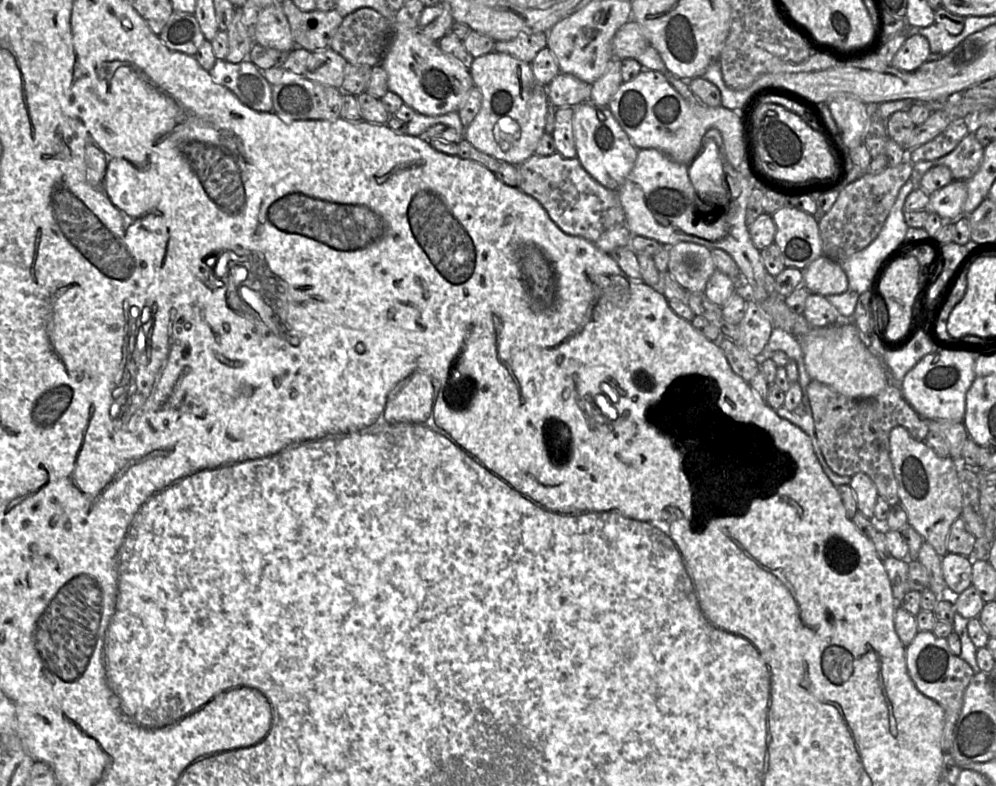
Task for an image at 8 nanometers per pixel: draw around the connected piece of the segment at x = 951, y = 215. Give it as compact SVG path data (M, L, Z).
M953 180L935 193L929 195L929 210L943 220L957 220L963 214L967 198L966 181Z

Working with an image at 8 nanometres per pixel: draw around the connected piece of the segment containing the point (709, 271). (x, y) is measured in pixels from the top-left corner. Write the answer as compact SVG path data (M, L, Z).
M692 242L669 247L668 272L688 292L704 292L716 267L711 249Z

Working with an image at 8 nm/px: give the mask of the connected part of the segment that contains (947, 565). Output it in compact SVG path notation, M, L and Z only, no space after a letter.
M947 553L941 560L943 578L950 596L957 596L972 586L973 557Z

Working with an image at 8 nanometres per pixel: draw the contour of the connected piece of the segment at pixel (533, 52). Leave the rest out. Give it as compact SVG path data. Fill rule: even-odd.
M547 32L519 35L512 40L496 41L494 51L507 53L516 59L531 64L538 52L547 47Z

